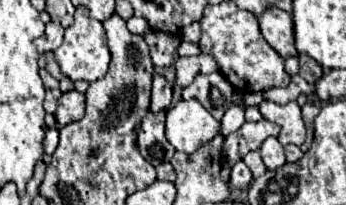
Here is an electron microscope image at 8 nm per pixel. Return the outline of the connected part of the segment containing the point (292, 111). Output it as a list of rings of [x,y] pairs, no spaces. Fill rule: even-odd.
[[[262,101],[258,107],[260,107],[260,113],[264,119],[268,119],[280,127],[278,141],[282,145],[288,145],[288,143],[302,145],[304,143],[306,127],[304,127],[304,121],[300,115],[300,105],[296,101],[290,101],[286,105]]]

